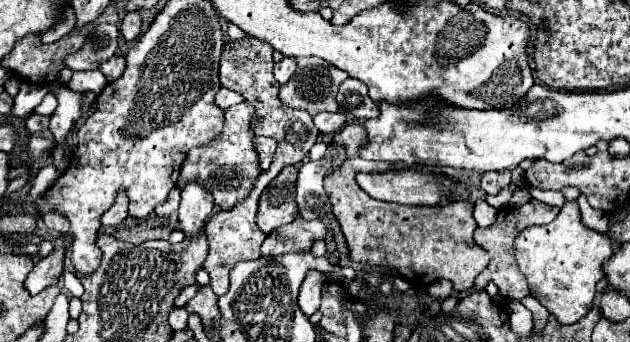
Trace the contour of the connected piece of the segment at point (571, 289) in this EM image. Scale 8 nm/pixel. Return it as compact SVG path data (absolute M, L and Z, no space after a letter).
M566 201L552 223L524 229L516 237L514 249L518 267L528 279L530 293L556 315L562 325L580 321L592 309L596 283L604 279L602 265L614 255L612 241L582 223L578 201Z

